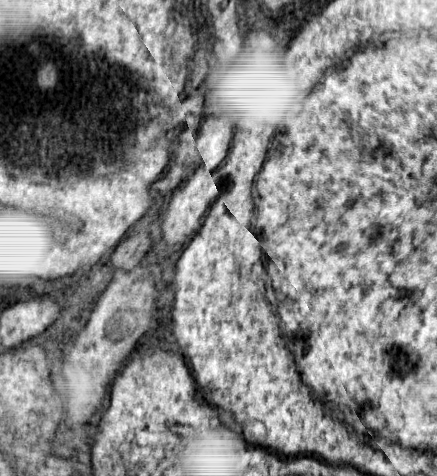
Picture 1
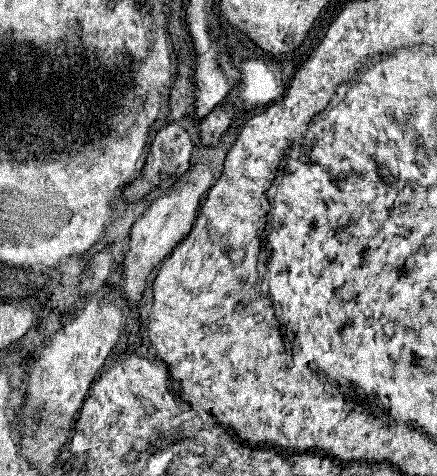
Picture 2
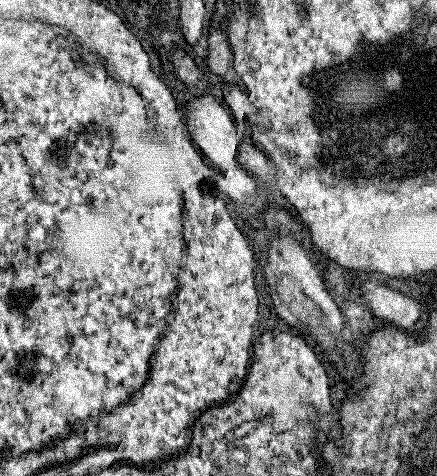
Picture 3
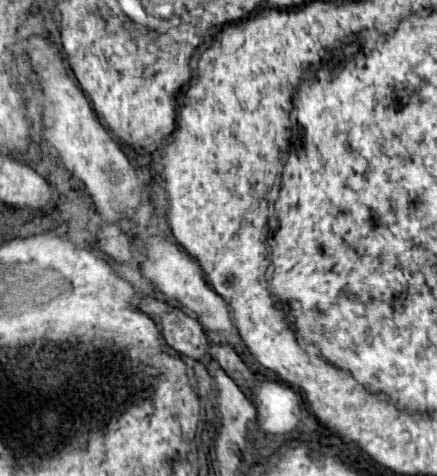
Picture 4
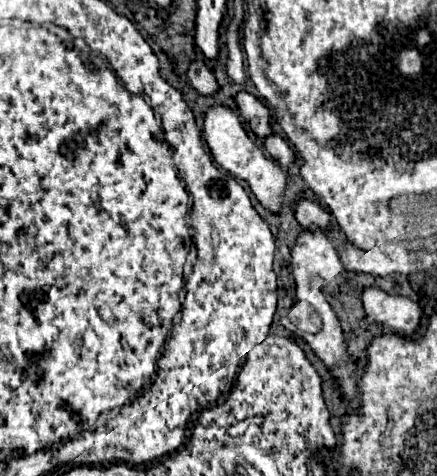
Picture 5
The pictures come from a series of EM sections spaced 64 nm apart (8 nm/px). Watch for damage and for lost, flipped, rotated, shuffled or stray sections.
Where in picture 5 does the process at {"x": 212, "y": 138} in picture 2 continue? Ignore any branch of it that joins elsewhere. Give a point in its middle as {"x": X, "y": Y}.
{"x": 202, "y": 80}

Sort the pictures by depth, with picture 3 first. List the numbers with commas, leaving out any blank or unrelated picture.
3, 5, 1, 4, 2

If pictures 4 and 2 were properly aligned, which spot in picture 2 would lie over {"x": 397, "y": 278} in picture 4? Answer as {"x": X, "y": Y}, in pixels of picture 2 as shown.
{"x": 387, "y": 196}

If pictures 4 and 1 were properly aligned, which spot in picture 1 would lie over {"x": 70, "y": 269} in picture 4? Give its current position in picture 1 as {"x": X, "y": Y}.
{"x": 81, "y": 239}

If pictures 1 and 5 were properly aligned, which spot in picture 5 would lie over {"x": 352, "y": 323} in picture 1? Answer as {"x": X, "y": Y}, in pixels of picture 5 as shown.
{"x": 87, "y": 329}

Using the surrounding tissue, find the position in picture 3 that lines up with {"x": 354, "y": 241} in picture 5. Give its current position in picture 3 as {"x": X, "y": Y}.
{"x": 337, "y": 258}

